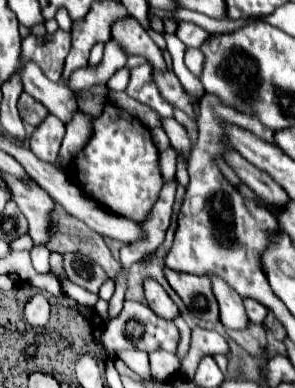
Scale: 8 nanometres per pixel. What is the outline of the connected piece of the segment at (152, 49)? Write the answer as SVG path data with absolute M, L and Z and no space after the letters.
M133 16L123 18L121 22L117 20L113 24L111 40L115 40L127 56L139 54L139 56L144 56L157 70L166 70L162 51Z

